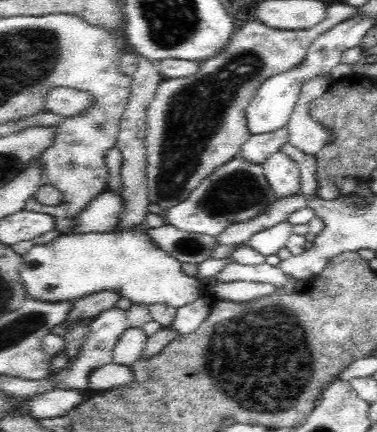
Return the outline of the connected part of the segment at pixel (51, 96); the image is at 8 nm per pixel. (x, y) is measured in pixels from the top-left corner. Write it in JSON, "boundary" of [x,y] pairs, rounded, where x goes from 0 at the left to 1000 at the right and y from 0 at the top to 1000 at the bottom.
{"boundary":[[[151,199],[125,218],[119,255],[156,269],[188,271],[236,255],[247,236],[252,236],[252,225],[231,211]]]}

